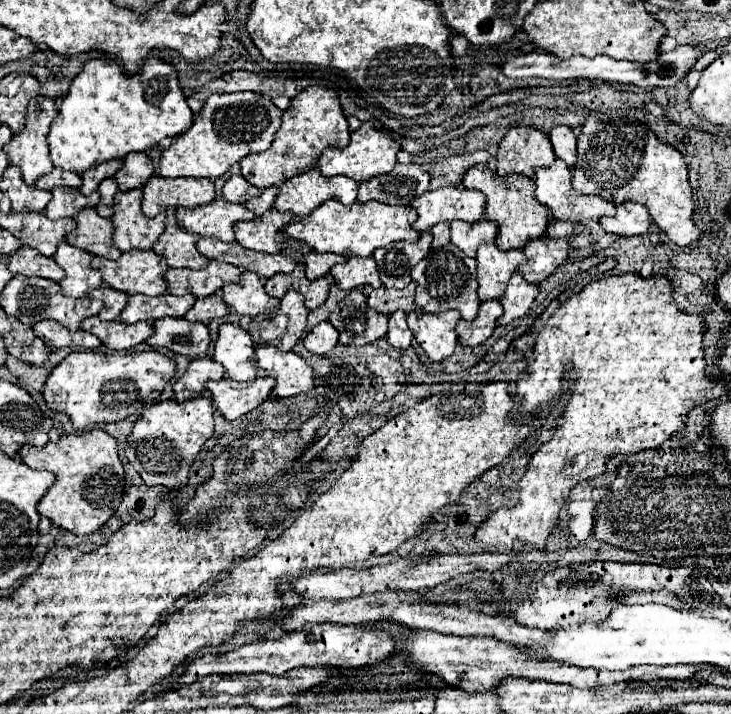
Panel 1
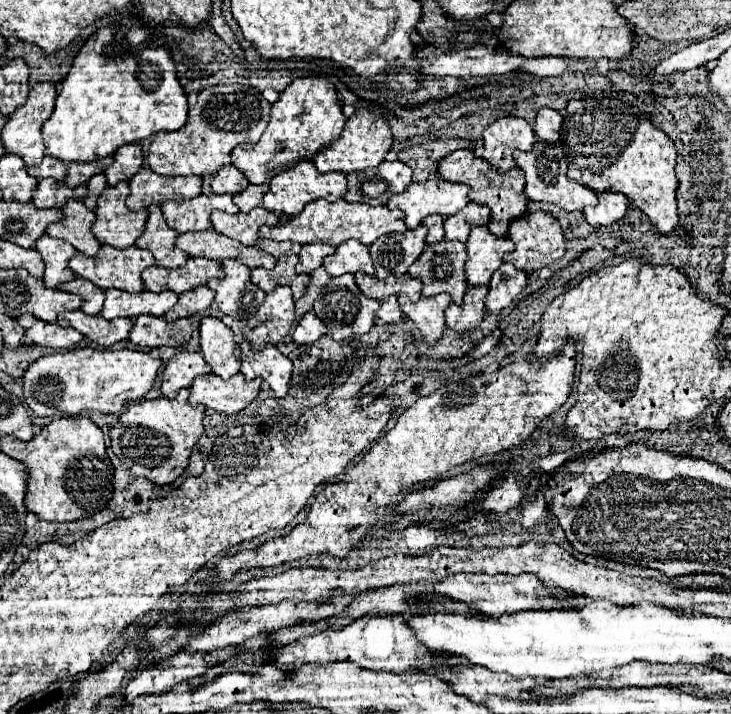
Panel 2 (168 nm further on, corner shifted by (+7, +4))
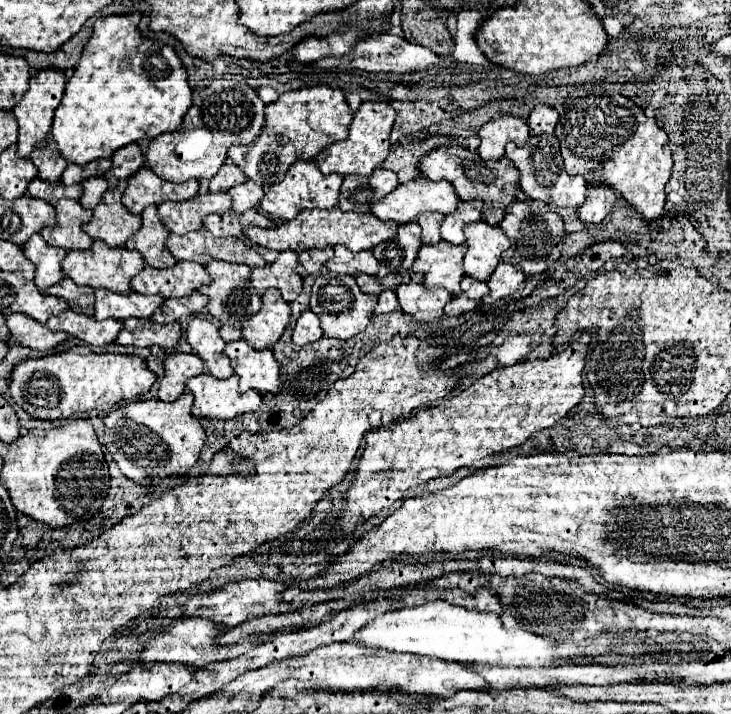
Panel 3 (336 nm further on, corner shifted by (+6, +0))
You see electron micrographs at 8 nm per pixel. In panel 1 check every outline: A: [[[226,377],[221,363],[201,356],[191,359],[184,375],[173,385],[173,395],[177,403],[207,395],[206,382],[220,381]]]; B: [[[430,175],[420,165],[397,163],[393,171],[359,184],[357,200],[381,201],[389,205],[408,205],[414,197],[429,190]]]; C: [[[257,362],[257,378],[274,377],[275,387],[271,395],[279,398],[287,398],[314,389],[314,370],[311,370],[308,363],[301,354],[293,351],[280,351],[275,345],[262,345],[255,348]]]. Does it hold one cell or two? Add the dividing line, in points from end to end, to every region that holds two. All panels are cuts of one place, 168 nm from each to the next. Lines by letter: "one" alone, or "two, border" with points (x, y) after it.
A: one
B: one
C: one

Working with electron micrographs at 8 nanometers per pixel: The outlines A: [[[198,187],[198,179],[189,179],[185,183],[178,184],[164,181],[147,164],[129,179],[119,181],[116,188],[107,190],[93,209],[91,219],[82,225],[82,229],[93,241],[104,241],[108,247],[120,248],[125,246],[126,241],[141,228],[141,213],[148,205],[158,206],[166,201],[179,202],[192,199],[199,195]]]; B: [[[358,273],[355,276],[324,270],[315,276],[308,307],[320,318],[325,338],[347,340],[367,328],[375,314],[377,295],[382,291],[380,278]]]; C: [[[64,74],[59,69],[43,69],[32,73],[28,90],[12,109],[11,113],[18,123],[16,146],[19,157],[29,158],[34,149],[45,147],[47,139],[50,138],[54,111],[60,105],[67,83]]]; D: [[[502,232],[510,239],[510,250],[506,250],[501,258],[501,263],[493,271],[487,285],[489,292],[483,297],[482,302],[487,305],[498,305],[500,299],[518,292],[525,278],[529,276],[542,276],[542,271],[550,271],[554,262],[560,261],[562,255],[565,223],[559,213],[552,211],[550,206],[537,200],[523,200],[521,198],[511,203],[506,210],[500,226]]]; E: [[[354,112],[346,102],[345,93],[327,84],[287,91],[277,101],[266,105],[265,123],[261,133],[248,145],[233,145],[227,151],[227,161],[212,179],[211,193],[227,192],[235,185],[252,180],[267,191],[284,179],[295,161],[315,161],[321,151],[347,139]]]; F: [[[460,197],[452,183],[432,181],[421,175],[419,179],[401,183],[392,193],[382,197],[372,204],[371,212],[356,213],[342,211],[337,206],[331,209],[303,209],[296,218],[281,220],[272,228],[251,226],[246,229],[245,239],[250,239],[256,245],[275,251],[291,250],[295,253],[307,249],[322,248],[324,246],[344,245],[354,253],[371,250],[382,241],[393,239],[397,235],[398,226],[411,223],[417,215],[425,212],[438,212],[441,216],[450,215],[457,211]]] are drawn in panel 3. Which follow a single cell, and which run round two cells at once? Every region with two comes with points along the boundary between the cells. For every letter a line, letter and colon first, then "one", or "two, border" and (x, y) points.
A: two, border (127, 180), (120, 200), (131, 212), (140, 215)
B: two, border (355, 276), (355, 282), (363, 292), (376, 296)
C: one
D: two, border (501, 262), (514, 264), (525, 277)
E: two, border (227, 158), (238, 168), (248, 179)
F: two, border (370, 212), (377, 218), (392, 220), (398, 225)

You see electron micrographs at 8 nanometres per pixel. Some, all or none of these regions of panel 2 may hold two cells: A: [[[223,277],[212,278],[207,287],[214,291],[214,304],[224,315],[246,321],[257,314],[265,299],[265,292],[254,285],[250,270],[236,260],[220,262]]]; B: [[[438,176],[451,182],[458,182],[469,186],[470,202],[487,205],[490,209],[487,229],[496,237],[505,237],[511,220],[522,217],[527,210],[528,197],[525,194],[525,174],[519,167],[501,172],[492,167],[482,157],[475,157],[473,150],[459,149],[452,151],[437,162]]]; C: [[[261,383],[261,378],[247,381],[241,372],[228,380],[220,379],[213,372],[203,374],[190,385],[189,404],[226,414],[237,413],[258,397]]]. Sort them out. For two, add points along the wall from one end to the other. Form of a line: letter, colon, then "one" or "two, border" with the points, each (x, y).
A: one
B: one
C: one

